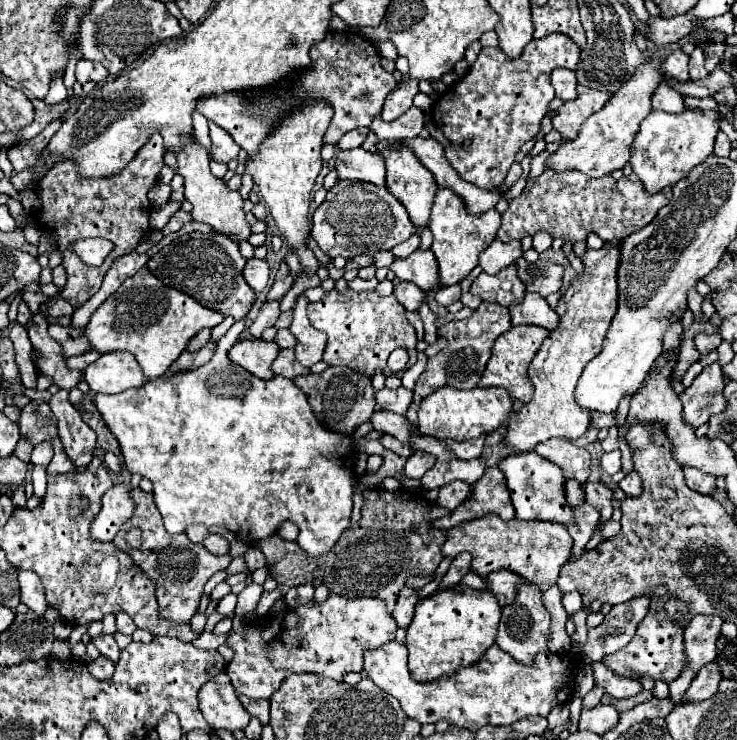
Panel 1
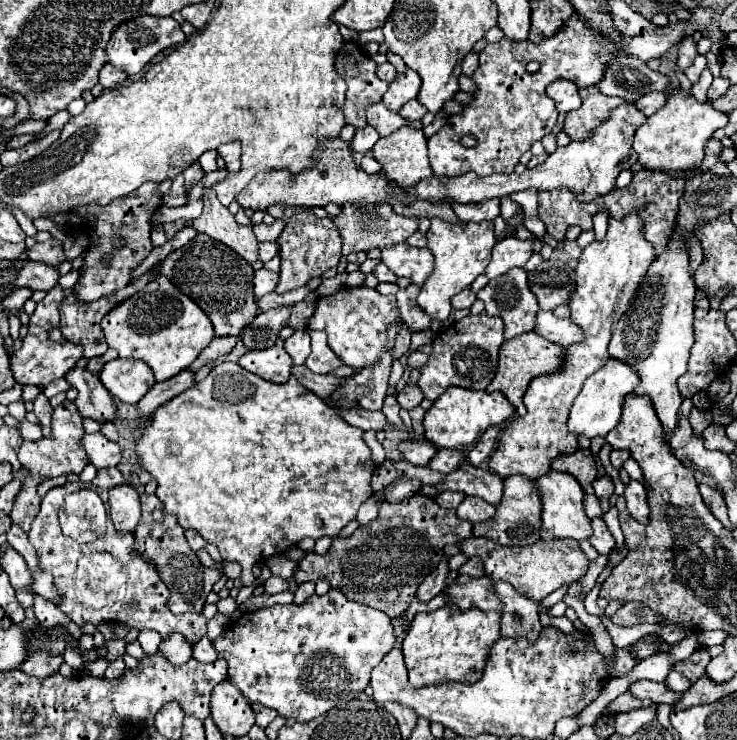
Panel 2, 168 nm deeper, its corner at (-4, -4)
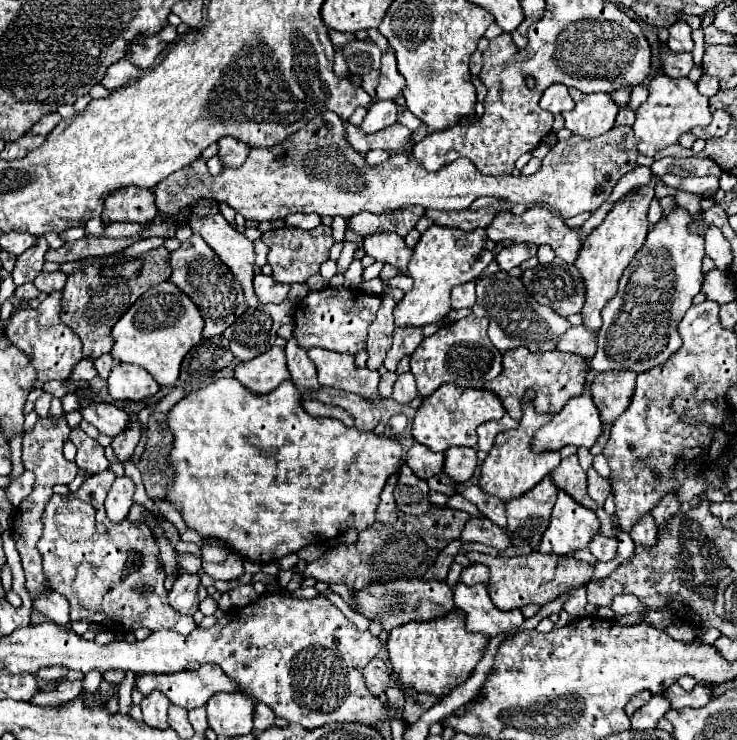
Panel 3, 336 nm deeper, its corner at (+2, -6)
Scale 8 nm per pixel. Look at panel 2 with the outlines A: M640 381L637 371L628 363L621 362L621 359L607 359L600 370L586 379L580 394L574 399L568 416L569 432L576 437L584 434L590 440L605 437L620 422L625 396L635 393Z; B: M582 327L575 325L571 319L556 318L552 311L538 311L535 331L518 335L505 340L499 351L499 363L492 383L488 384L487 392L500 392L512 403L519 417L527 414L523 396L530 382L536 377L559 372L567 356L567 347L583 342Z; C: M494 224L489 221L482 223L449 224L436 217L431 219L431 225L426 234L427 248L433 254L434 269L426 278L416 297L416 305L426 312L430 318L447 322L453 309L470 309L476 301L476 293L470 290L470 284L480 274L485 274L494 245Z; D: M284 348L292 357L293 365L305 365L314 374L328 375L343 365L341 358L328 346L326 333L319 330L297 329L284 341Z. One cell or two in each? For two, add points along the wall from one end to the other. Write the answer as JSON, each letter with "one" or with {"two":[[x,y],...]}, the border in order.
{"A":"one","B":{"two":[[535,331],[547,340],[558,343],[566,348]]},"C":{"two":[[469,287],[464,287],[450,299],[450,304],[453,308]]},"D":{"two":[[308,330],[310,350],[304,361],[305,364]]}}

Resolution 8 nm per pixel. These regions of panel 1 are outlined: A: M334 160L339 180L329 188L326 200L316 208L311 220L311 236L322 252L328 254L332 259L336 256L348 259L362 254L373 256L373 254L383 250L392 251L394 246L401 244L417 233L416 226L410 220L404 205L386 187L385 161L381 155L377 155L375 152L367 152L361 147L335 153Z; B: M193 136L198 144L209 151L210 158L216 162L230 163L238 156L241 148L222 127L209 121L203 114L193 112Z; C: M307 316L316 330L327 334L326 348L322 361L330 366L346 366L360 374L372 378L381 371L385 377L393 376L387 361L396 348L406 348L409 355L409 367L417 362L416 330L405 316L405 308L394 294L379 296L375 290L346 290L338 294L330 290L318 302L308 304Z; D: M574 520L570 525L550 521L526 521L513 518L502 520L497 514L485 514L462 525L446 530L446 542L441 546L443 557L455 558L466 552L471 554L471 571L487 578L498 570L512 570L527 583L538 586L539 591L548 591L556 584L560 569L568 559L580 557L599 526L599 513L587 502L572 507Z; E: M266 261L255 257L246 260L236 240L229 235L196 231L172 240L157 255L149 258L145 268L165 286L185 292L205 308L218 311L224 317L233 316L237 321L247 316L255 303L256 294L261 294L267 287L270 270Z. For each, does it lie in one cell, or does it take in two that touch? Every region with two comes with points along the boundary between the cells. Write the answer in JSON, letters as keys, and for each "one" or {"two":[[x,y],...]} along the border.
{"A":{"two":[[339,179],[359,179],[378,185],[385,185]]},"B":{"two":[[208,120],[208,135],[209,150]]},"C":"one","D":{"two":[[566,525],[565,528],[572,542],[571,557]]},"E":{"two":[[247,260],[241,274],[255,294]]}}

